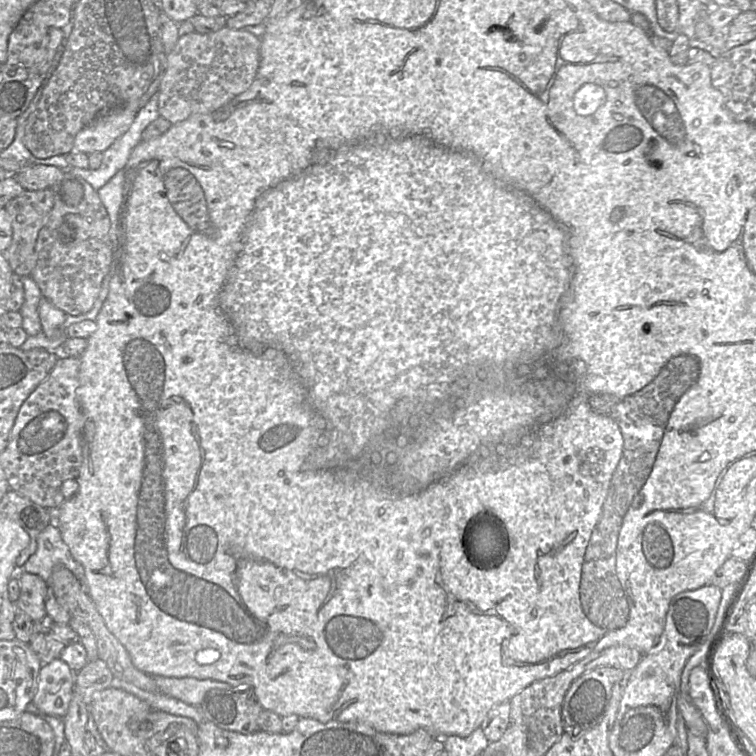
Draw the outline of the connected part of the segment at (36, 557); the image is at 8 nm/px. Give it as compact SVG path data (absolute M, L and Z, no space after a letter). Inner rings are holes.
M53 520L37 536L37 549L22 568L24 572L40 576L47 583L57 565L69 569L84 585L84 569L71 555L68 546L62 539L59 528Z

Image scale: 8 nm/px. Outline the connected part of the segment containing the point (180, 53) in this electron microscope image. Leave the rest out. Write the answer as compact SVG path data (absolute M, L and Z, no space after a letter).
M225 26L214 33L199 34L194 31L179 36L175 47L166 56L166 68L157 93L159 115L174 125L194 114L211 113L221 108L251 86L260 60L261 39L244 29L234 30Z

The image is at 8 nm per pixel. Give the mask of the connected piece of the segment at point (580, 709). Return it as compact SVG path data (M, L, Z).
M609 666L594 668L577 679L568 688L562 704L562 720L564 732L571 737L580 737L603 718L615 683L624 683L628 672Z

